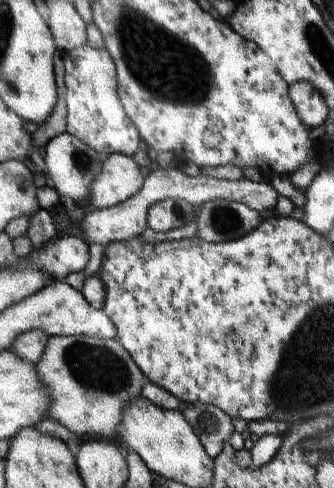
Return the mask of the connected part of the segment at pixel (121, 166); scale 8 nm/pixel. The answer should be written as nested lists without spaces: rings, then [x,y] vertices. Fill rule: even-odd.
[[[105,156],[101,171],[89,186],[88,200],[100,210],[123,203],[138,194],[145,177],[145,170],[136,165],[133,157]]]

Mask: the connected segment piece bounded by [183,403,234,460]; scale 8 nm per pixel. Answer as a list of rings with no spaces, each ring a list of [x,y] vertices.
[[[200,403],[186,409],[183,415],[200,439],[206,454],[214,460],[234,432],[232,419],[221,408]]]

